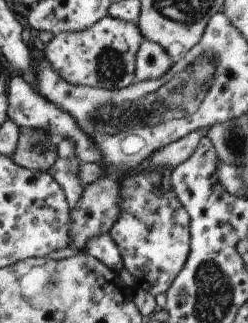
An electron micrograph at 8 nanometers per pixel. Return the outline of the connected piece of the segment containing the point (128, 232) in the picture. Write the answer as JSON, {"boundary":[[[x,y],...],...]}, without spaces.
{"boundary":[[[144,169],[138,174],[124,177],[119,190],[119,219],[109,231],[112,240],[118,246],[124,268],[134,277],[135,288],[144,289],[154,297],[166,293],[171,287],[172,281],[187,263],[191,249],[189,216],[172,190],[173,169]]]}

